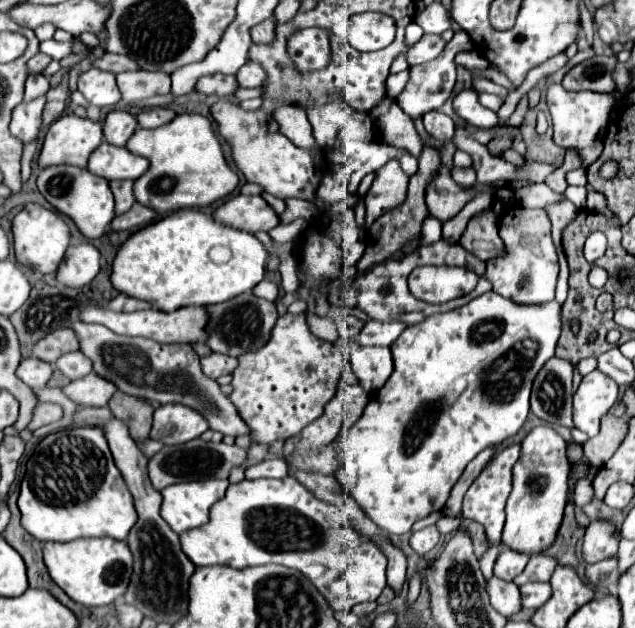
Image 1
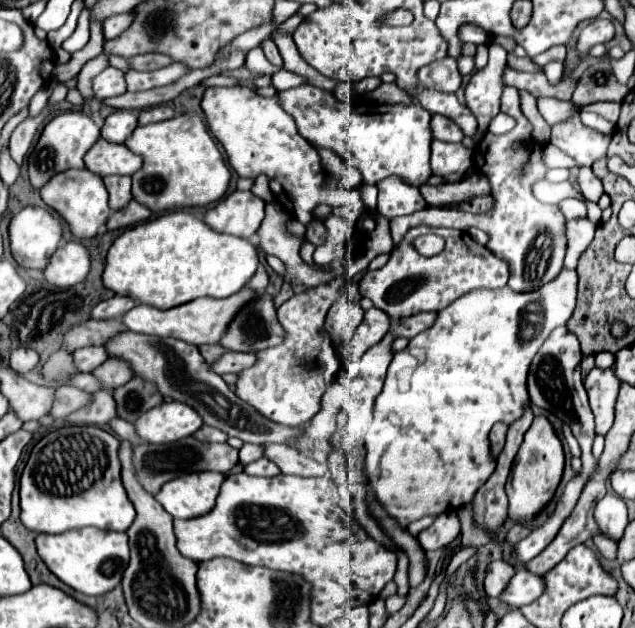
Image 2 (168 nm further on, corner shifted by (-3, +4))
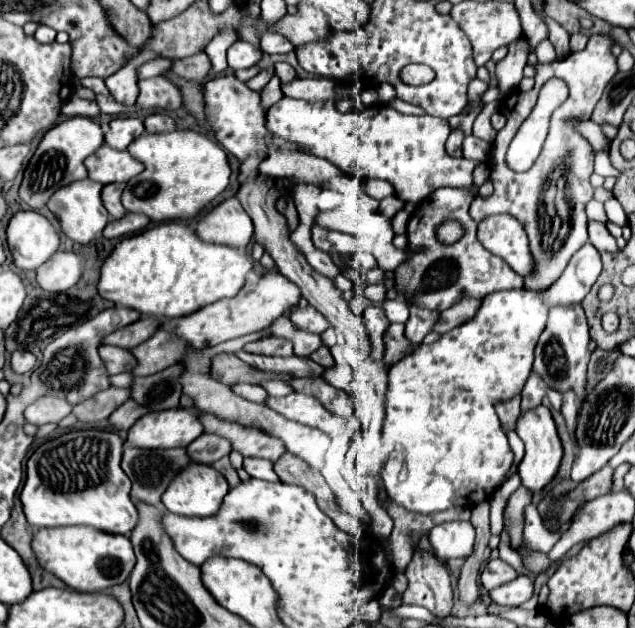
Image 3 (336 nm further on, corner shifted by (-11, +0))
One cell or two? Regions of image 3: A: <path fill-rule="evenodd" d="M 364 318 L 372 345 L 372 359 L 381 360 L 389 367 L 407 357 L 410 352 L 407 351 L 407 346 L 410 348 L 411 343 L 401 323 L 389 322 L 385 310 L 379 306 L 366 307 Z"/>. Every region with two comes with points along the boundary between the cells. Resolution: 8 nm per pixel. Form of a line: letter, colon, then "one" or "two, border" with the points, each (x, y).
A: two, border (392, 323), (383, 336), (384, 351), (382, 360)

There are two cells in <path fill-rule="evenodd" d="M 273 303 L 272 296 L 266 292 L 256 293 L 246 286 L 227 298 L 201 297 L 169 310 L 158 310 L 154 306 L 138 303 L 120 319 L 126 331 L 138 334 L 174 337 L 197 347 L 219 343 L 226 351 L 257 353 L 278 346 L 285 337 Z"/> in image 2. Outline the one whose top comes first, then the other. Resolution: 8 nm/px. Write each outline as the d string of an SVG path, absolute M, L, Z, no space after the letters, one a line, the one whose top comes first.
M246 286L240 292L236 292L236 294L227 298L201 297L169 310L158 310L154 306L138 303L120 319L124 327L126 327L126 331L159 337L174 337L201 347L201 345L219 343L236 311L254 296L256 296L256 292Z
M266 292L256 293L250 301L246 301L232 317L219 344L226 351L257 353L267 348L272 348L281 344L284 340L285 331L283 331L281 320L278 319L277 309L273 305L272 296Z

